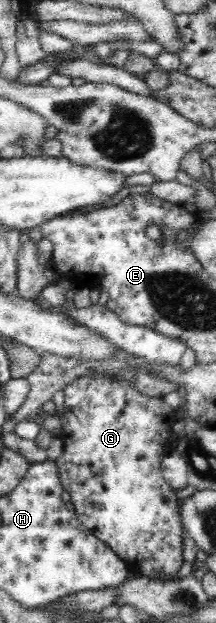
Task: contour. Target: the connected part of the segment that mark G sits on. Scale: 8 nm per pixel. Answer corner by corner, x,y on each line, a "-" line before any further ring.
80,376
76,378
70,385
67,385
63,389
65,394
65,409
68,410
68,415
72,415
68,419
68,423
71,425
68,427
70,431
62,433
64,450
60,456
55,460
59,477
62,481
64,491
68,491
70,494
70,500
74,505
74,511
78,516
78,521
82,522
82,525
90,530
96,538
101,542
104,542
106,546
110,547
112,551
124,562
130,569
130,573
138,574
140,576
146,576
152,580
162,580
161,575
170,577
168,580
175,579
178,571
184,563
183,553
183,537
185,535
183,525
181,524
181,515
179,512
179,499
176,498
176,494
170,488
170,485
164,480
161,475
160,467
162,457
168,455
173,449
171,448
168,435
172,430
172,426
176,421
180,419
177,412
164,403
162,397
148,397
144,394
140,394
136,388
128,386
128,384
120,384
120,382
114,382
108,380
108,378
92,378
90,376

